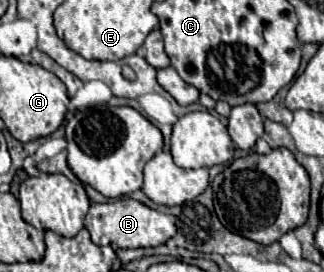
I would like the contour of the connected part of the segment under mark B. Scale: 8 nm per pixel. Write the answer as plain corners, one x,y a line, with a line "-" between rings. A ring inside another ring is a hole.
121,197
109,203
91,203
91,209
85,217
85,227
91,233
91,239
99,243
109,243
111,247
123,247
123,249
135,249
135,247
157,247
163,245
169,237
175,235
175,217
169,213
161,213
155,209
145,207
143,203

